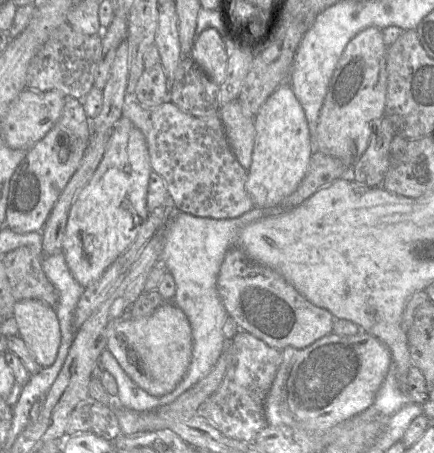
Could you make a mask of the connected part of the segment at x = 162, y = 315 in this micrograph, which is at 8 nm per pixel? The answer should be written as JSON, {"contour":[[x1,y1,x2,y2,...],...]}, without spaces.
{"contour":[[165,302,143,318,122,317,111,328,106,346,132,380,154,396,170,393,180,383,190,366,192,347,190,322,173,302]]}

